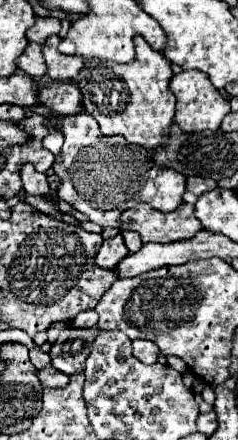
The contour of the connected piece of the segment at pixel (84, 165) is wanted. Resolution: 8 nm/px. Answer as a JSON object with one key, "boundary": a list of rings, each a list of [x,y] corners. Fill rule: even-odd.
{"boundary":[[[84,110],[66,118],[52,116],[48,126],[64,134],[62,152],[54,160],[54,172],[60,178],[56,196],[86,214],[92,222],[104,228],[118,228],[122,212],[138,202],[148,202],[160,212],[172,212],[182,204],[186,190],[182,174],[156,166],[146,148],[128,144],[122,136],[104,136],[98,122]]]}

